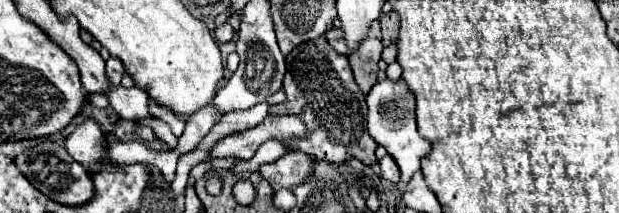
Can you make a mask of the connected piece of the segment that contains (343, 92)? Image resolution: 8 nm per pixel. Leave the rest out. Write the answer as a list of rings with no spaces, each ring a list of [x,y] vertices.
[[[324,35],[316,37],[314,41],[306,41],[302,45],[298,45],[296,49],[292,49],[286,57],[286,77],[284,77],[284,93],[286,93],[286,101],[282,103],[282,107],[286,111],[272,111],[270,107],[270,115],[278,117],[278,115],[298,115],[304,123],[306,123],[306,139],[298,139],[298,143],[294,143],[294,151],[302,151],[308,153],[314,159],[326,159],[330,163],[346,163],[346,159],[360,159],[366,165],[374,165],[376,163],[376,143],[374,139],[370,139],[368,131],[366,131],[366,99],[362,95],[362,91],[356,87],[350,63],[346,55],[336,53]]]

